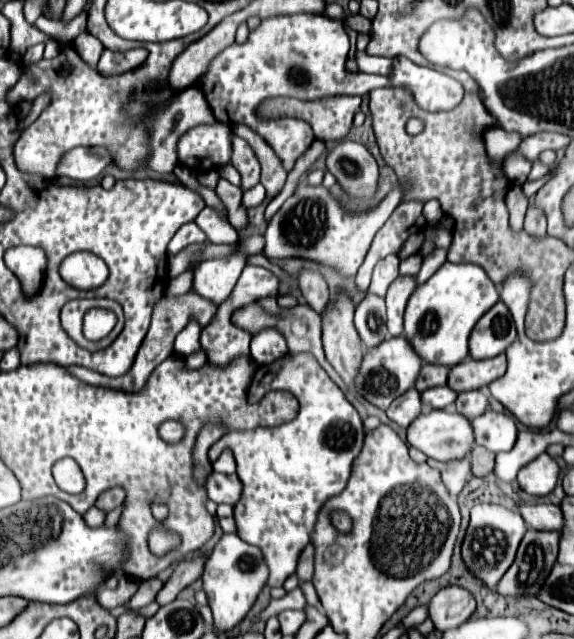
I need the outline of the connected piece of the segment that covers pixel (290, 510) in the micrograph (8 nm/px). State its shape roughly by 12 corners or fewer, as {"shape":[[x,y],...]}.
{"shape":[[312,353],[258,367],[248,401],[298,399],[276,429],[226,433],[238,535],[282,587],[364,443]]}

